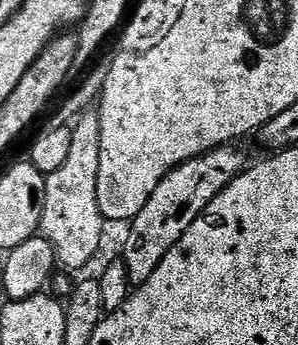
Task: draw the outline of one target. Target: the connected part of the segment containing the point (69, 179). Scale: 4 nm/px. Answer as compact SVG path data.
M86 111L70 126L73 140L69 156L57 171L46 174L45 199L39 233L52 244L55 260L67 269L83 269L103 245L105 222L97 203L97 170L103 152L103 123L100 114Z

